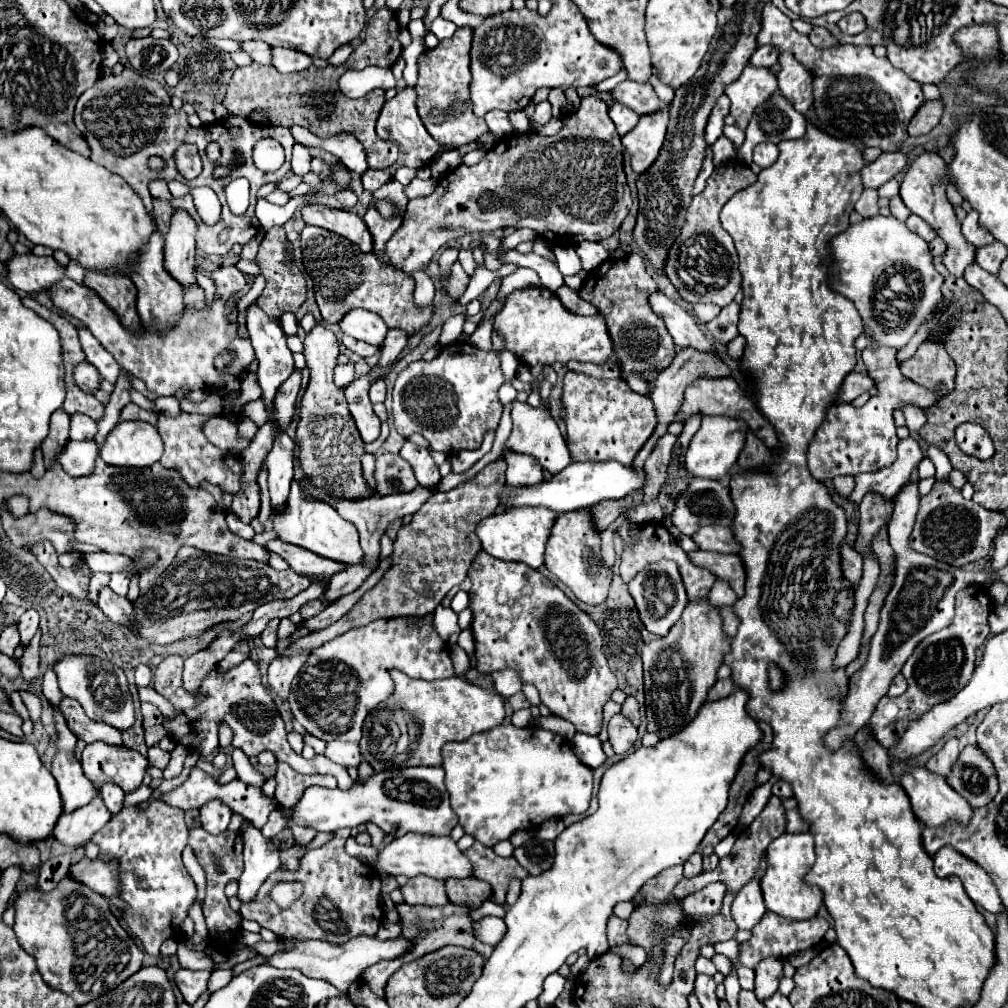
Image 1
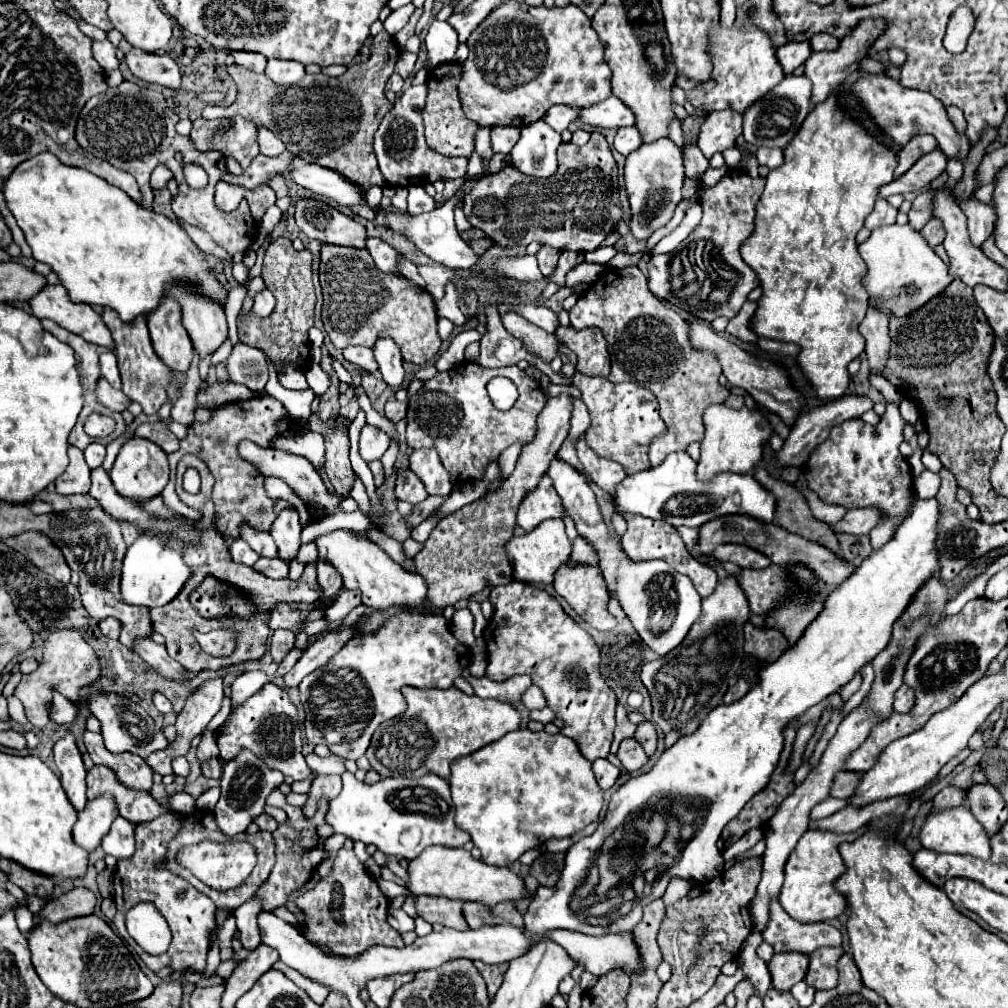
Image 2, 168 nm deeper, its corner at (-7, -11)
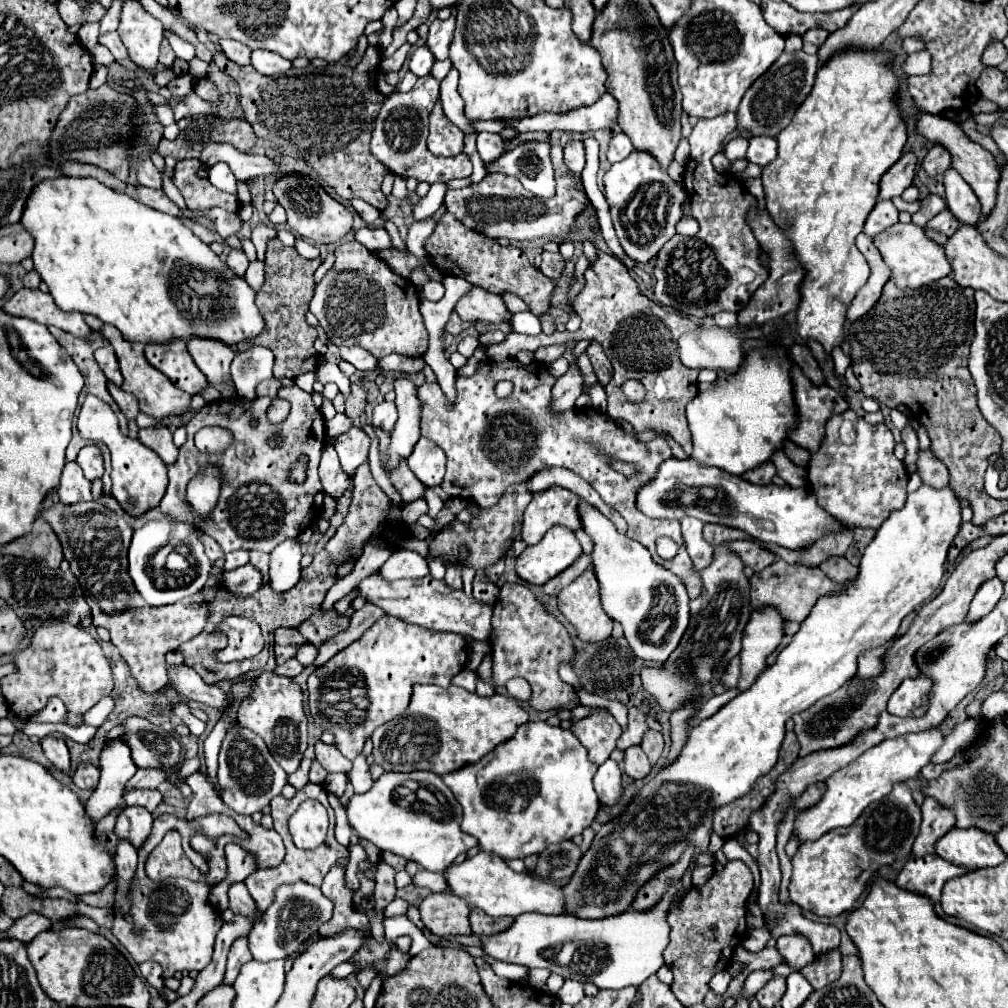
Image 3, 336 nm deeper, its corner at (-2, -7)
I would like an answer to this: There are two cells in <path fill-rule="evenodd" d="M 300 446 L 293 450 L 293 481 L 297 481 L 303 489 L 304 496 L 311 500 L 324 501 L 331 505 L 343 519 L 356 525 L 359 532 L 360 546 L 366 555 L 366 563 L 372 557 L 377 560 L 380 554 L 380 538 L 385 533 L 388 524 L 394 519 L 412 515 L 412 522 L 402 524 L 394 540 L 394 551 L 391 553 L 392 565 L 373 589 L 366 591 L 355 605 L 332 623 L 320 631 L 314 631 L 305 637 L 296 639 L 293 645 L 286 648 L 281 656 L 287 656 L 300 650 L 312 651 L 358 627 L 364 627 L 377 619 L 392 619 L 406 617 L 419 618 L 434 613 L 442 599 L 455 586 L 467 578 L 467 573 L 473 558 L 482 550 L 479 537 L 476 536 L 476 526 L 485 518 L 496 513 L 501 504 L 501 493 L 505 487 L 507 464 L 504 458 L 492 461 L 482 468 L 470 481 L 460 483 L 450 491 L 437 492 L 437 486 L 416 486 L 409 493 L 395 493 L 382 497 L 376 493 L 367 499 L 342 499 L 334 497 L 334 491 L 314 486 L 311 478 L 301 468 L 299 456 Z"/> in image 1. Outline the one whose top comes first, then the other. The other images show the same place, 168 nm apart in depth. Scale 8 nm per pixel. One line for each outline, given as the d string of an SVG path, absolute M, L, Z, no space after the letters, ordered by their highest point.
M295 446L293 450L293 481L297 481L300 484L300 487L303 489L304 496L309 497L311 500L315 501L324 501L325 504L331 505L336 509L337 513L343 519L347 519L350 523L356 525L359 532L360 546L366 555L366 563L370 563L372 557L374 560L377 560L380 554L380 538L383 533L385 533L388 524L394 519L403 518L406 515L415 515L416 512L419 512L420 508L424 504L427 504L431 494L437 490L437 486L433 487L422 487L419 485L416 486L412 492L409 493L395 493L392 495L385 495L382 497L376 493L373 496L368 497L367 499L347 499L345 496L342 496L342 499L334 497L332 493L334 491L330 489L319 488L319 486L314 486L311 482L311 478L307 478L307 474L304 473L304 470L301 468L301 463L299 461L299 456L301 455L300 446Z
M499 458L482 468L470 481L460 483L450 491L435 491L431 494L427 504L413 515L412 522L400 527L394 540L394 551L391 553L392 565L376 586L366 591L336 623L296 639L281 656L300 650L311 652L339 635L364 627L377 619L418 619L434 613L446 594L467 578L473 558L482 550L480 539L476 536L476 526L480 521L494 515L500 507L506 470L506 461Z

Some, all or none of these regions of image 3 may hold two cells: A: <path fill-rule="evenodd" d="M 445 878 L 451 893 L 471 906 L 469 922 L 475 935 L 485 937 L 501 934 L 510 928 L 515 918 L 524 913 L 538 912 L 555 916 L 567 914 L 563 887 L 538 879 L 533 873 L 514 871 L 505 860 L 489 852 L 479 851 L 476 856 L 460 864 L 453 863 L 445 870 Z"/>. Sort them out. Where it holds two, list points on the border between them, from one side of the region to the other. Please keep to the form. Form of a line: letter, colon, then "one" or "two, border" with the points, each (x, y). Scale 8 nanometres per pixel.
A: two, border (471, 909), (477, 907), (495, 917), (509, 915), (514, 919)

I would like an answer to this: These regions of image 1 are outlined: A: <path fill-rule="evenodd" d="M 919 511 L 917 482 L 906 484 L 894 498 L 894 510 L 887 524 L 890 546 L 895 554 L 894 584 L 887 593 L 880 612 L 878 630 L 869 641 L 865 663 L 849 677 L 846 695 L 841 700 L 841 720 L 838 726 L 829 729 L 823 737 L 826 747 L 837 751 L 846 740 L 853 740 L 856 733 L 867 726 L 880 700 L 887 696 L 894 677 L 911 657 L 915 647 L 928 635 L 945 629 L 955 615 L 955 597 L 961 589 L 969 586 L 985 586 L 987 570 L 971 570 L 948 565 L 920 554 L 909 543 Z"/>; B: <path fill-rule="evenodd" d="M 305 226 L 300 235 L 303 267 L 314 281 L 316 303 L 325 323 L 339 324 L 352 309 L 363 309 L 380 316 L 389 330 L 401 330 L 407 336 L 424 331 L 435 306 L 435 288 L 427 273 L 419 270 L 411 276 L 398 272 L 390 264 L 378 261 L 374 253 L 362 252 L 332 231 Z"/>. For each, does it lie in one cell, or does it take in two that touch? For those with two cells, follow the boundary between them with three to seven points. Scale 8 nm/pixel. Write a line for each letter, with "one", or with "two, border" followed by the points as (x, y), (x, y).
A: one
B: two, border (413, 276), (414, 302), (417, 305), (432, 303)

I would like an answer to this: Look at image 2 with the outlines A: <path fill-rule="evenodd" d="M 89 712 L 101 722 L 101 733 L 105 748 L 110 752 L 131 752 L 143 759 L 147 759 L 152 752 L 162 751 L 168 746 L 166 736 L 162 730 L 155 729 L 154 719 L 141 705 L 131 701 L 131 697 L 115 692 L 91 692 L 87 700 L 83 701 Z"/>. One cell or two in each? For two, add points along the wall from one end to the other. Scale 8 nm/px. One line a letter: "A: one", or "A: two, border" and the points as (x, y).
A: one

